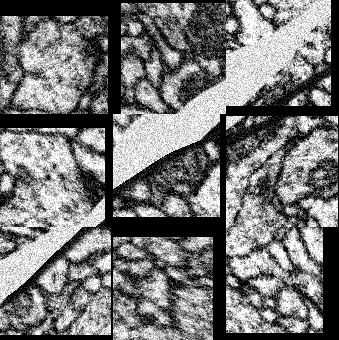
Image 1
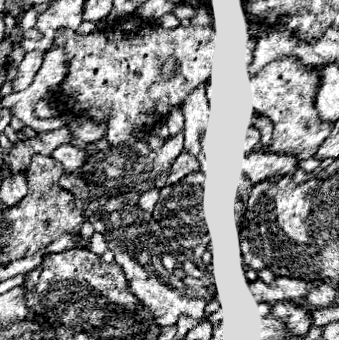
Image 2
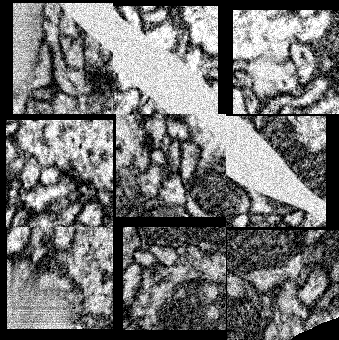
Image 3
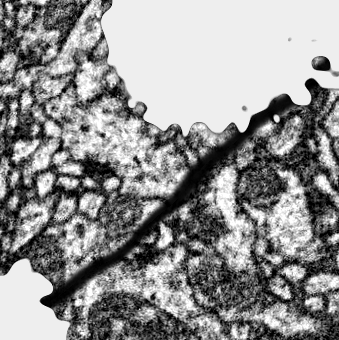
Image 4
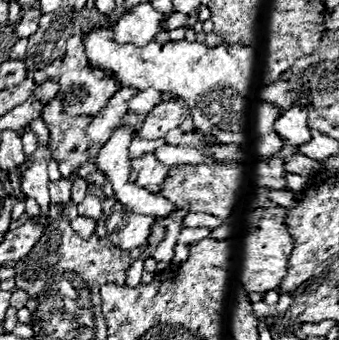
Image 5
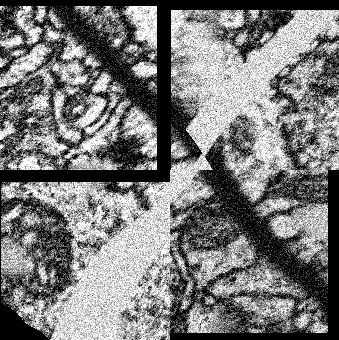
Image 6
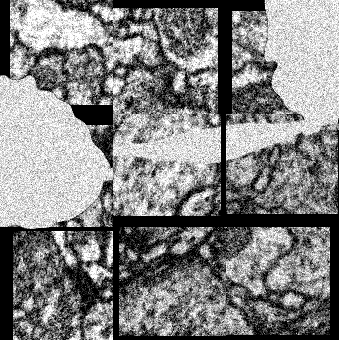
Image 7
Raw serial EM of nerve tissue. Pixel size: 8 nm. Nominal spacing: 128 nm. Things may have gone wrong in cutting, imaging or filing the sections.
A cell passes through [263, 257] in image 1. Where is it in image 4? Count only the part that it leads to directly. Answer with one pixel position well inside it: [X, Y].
[66, 208]

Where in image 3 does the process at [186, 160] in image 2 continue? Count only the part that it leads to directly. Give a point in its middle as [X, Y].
[191, 155]

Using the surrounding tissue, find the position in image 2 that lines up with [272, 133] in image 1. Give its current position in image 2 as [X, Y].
[141, 265]

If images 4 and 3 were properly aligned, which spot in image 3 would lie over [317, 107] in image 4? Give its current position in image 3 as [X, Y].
[304, 41]

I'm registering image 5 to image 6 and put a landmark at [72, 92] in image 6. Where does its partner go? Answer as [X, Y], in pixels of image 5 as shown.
[91, 215]

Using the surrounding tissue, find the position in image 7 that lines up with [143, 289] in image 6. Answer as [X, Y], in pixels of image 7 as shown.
[193, 314]

